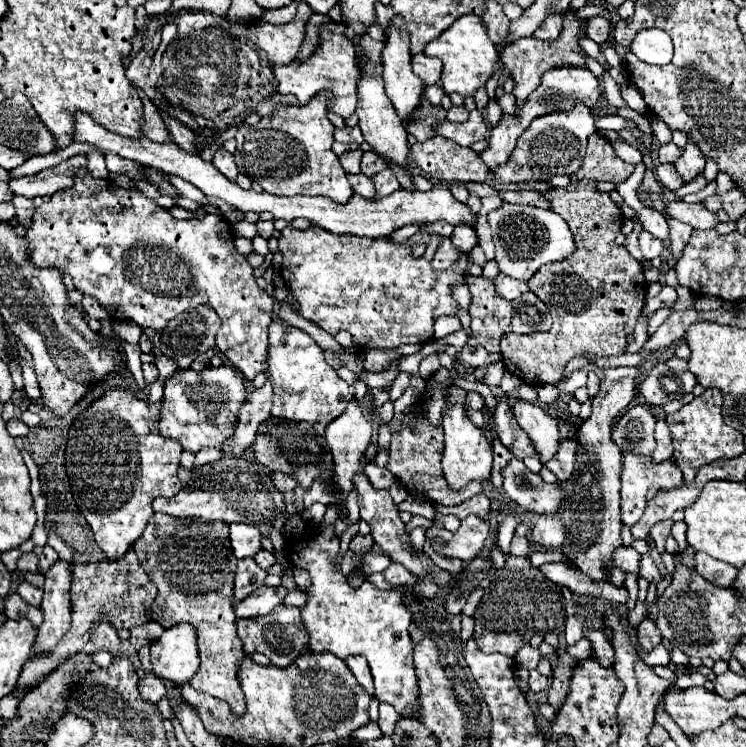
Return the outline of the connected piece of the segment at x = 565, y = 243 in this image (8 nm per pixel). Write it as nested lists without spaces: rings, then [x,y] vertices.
[[[504,204],[502,208],[488,214],[492,226],[492,240],[496,244],[496,262],[500,272],[518,280],[530,280],[542,266],[560,262],[572,256],[574,238],[568,224],[550,210],[522,206],[522,204]]]

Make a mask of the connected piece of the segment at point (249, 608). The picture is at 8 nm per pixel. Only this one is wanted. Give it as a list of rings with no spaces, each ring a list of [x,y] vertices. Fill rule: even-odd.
[[[260,586],[260,590],[254,590],[246,600],[234,602],[236,606],[236,616],[238,618],[252,618],[252,616],[262,616],[270,614],[276,606],[280,606],[286,598],[286,588],[270,588],[270,586]]]

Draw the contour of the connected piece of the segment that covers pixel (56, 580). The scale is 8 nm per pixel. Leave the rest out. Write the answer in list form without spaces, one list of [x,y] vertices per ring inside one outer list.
[[[58,558],[44,576],[44,600],[40,606],[44,612],[44,622],[38,628],[32,654],[48,654],[50,650],[54,650],[58,640],[70,628],[70,562]]]

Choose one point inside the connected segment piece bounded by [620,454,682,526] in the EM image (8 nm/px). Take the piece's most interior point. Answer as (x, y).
(639, 473)

